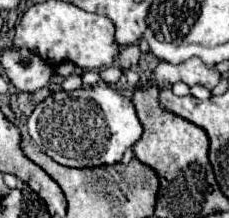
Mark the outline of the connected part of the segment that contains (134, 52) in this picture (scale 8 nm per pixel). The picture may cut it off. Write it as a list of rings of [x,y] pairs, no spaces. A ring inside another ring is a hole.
[[[137,44],[130,46],[120,46],[120,54],[118,54],[118,64],[122,70],[130,69],[132,66],[138,65],[140,58],[140,48]]]

